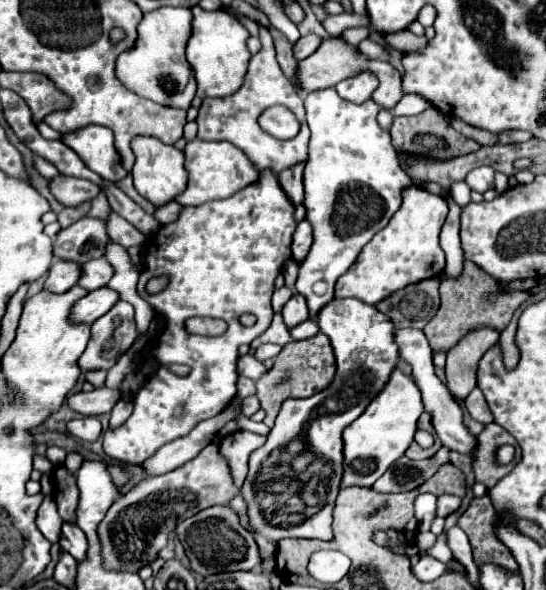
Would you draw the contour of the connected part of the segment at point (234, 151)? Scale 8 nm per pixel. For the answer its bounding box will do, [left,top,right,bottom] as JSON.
[174,138,258,206]

